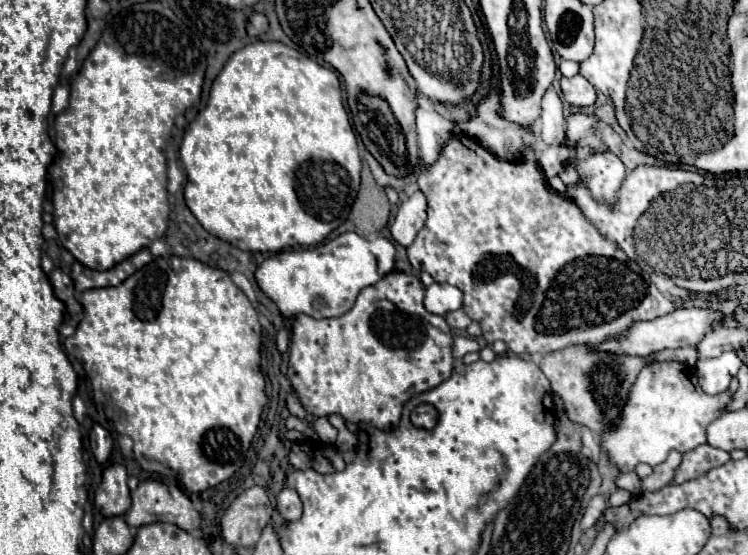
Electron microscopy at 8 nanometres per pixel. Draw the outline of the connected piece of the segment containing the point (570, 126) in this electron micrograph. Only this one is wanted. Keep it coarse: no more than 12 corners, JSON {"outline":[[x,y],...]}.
{"outline":[[572,113],[566,135],[582,141],[594,127],[594,115]]}

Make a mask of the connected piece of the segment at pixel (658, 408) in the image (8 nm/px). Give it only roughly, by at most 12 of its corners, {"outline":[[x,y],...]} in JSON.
{"outline":[[686,363],[638,375],[602,447],[622,471],[706,443],[730,391]]}

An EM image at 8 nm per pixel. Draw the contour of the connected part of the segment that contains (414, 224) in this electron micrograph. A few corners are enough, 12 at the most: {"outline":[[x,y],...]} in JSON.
{"outline":[[422,191],[408,197],[390,227],[392,239],[410,247],[426,223]]}

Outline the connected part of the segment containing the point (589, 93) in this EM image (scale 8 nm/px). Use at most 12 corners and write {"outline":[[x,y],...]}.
{"outline":[[580,73],[562,77],[562,93],[574,107],[596,103],[596,89]]}

